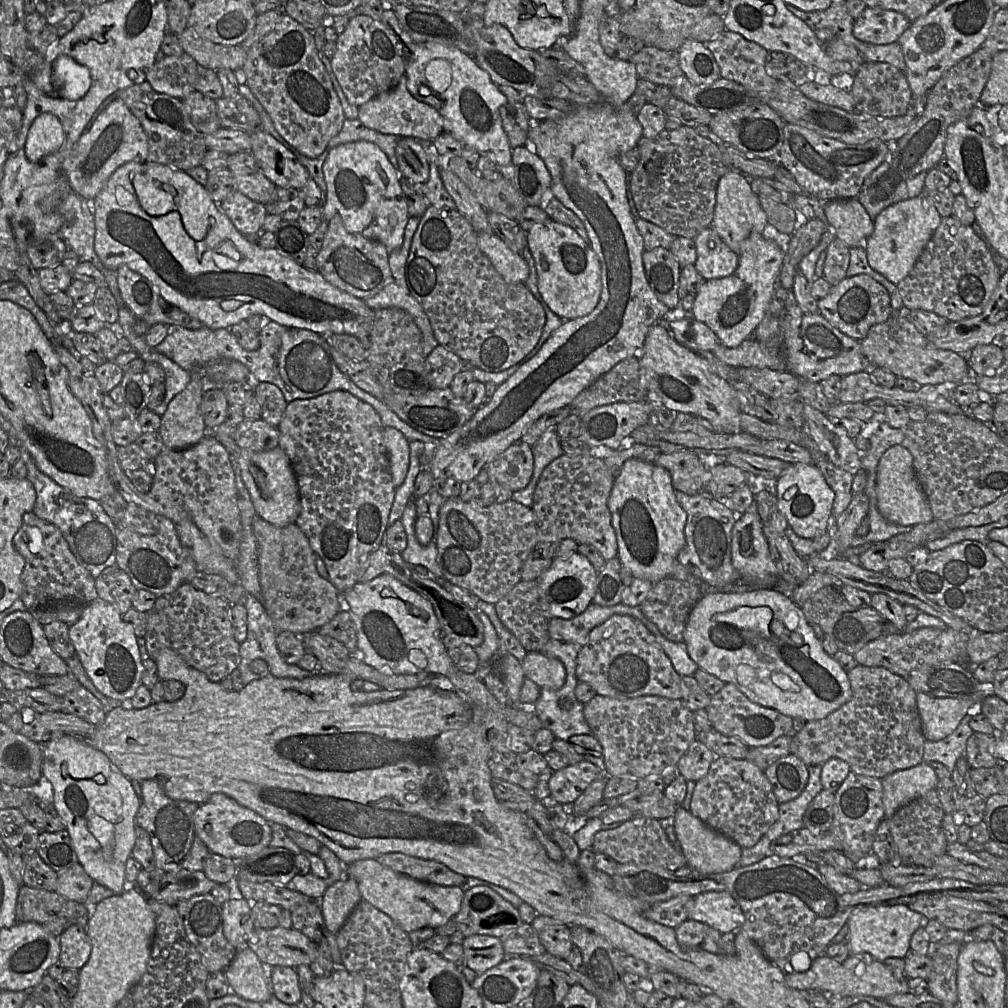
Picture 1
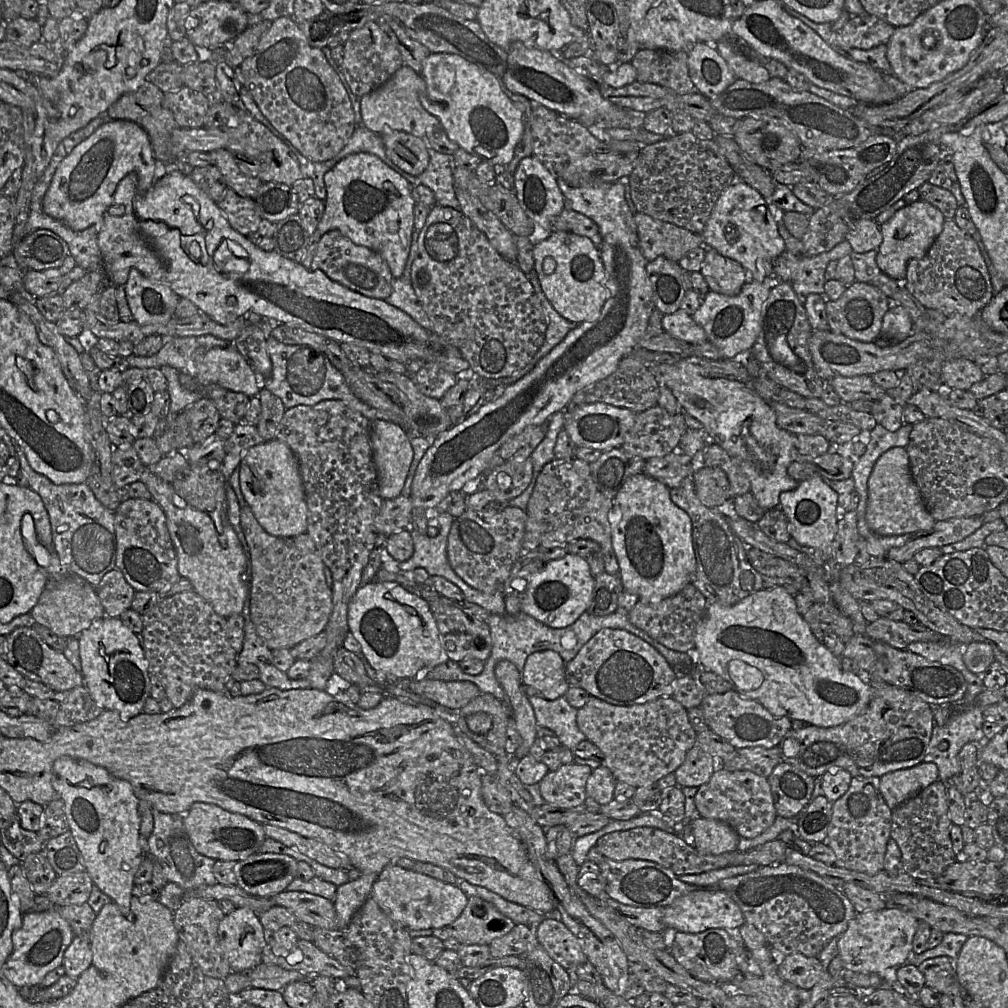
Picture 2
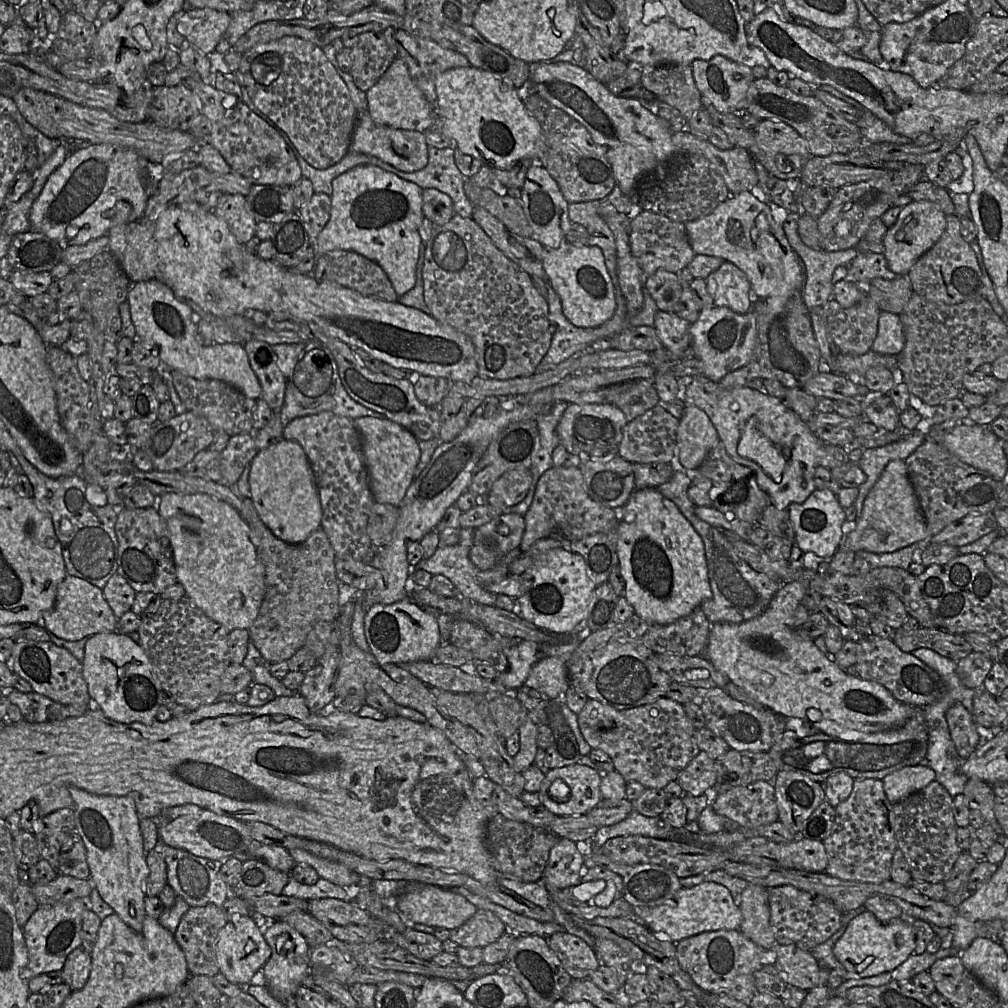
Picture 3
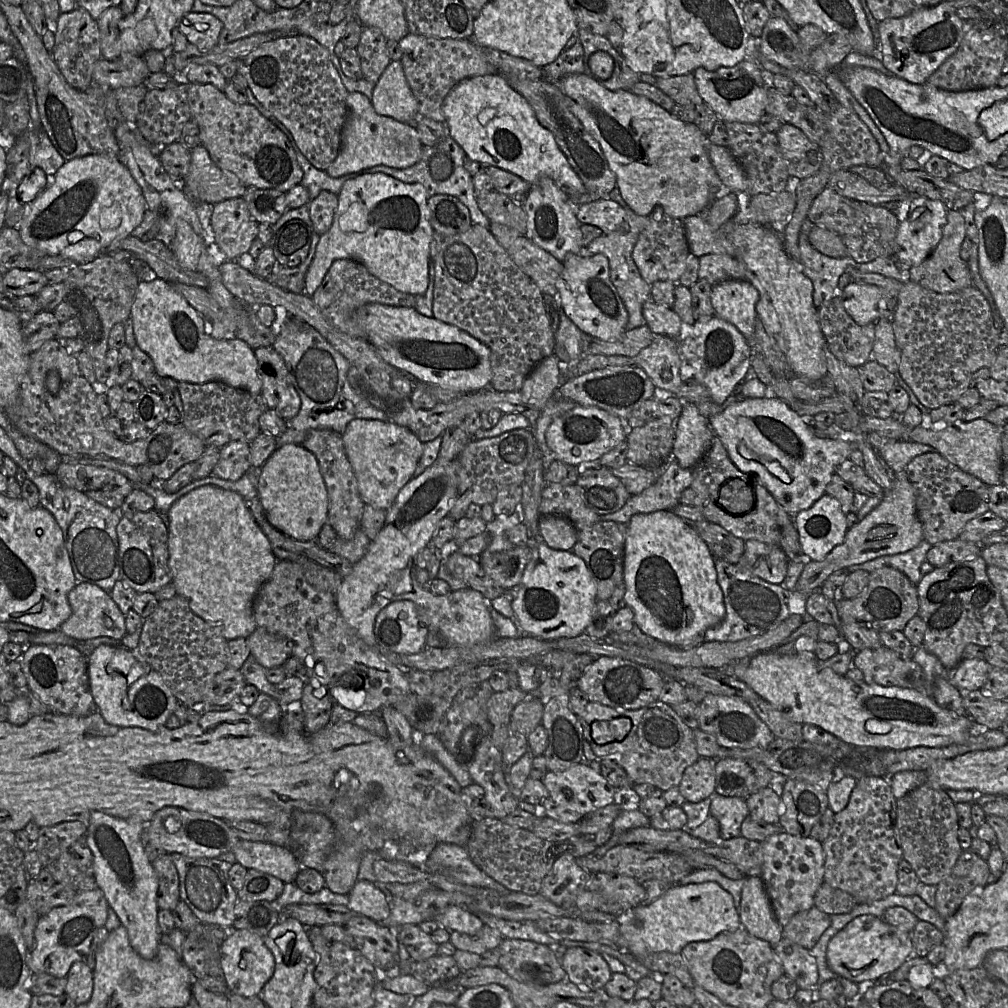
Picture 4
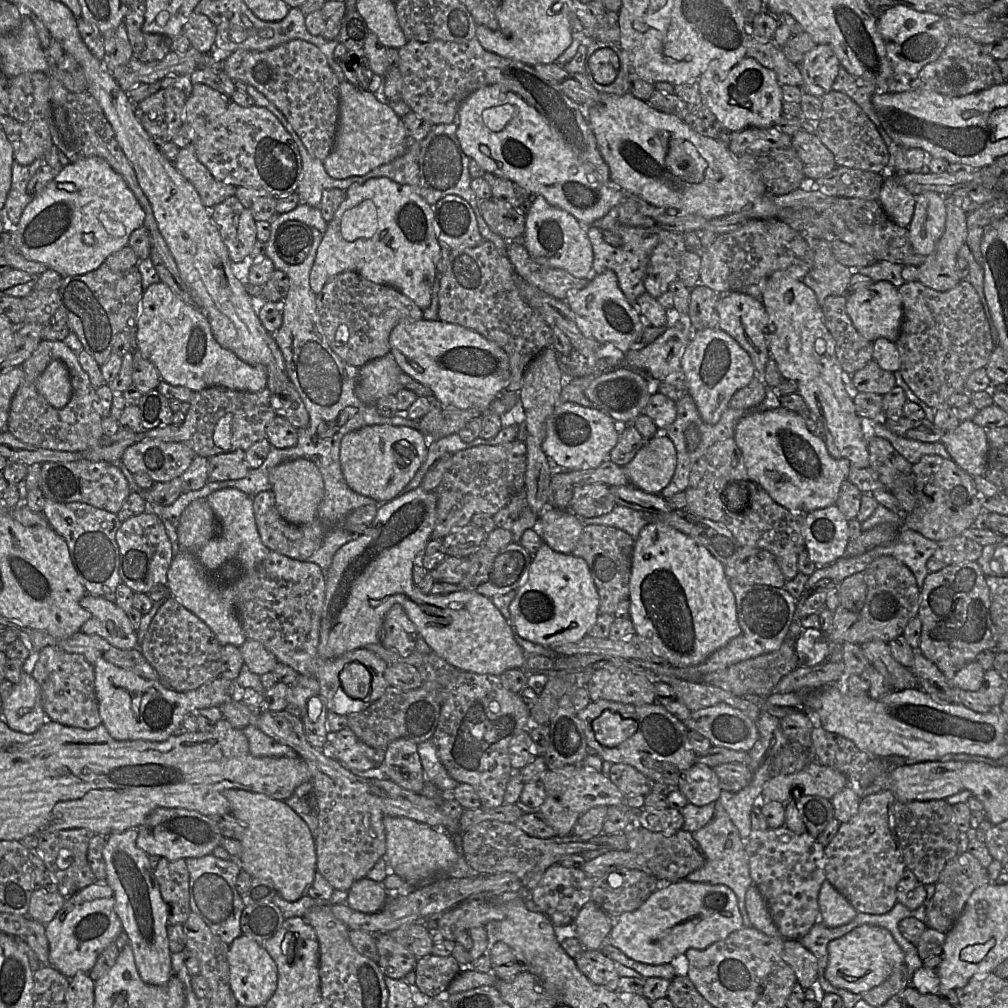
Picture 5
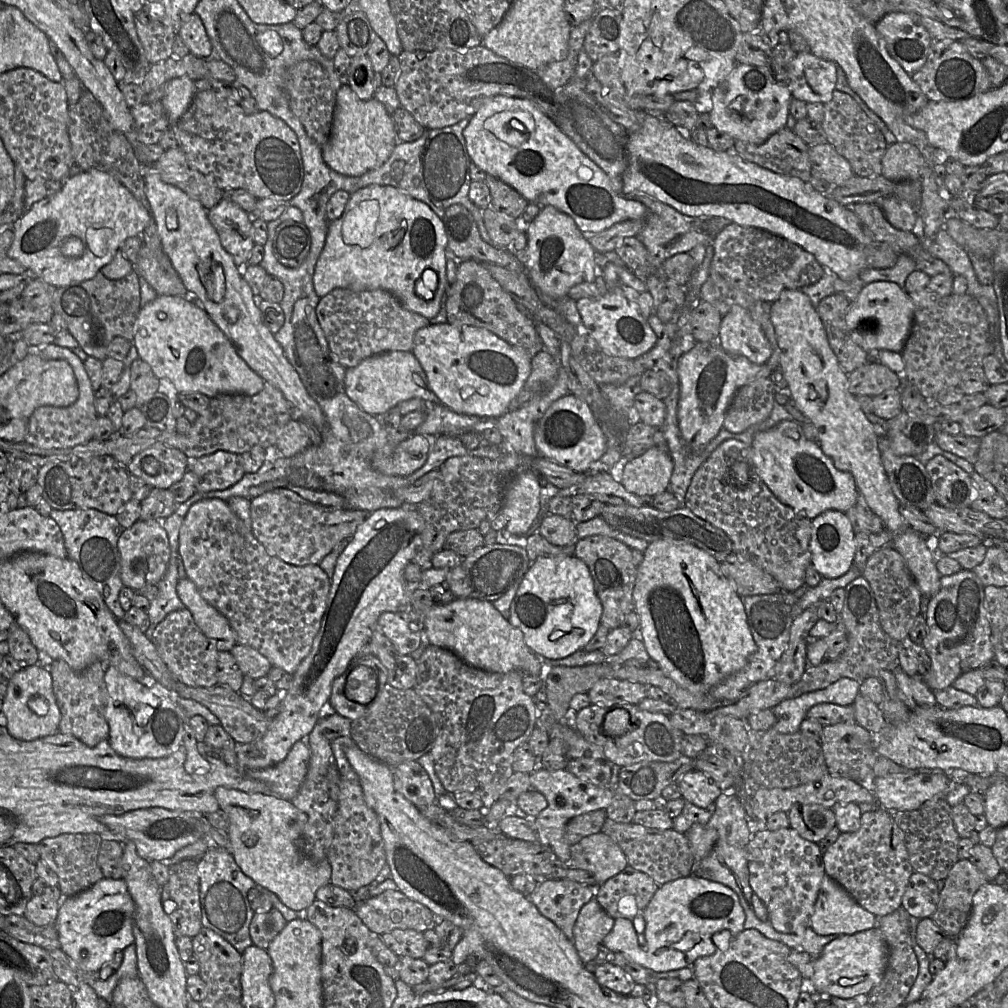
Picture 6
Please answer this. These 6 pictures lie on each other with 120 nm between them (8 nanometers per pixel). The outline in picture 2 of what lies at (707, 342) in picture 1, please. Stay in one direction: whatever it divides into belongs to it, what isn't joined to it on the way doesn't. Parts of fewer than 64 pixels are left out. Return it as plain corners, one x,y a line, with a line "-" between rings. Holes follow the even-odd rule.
680,309
673,314
663,316
662,328
672,337
691,345
707,341
704,329
694,321
692,316

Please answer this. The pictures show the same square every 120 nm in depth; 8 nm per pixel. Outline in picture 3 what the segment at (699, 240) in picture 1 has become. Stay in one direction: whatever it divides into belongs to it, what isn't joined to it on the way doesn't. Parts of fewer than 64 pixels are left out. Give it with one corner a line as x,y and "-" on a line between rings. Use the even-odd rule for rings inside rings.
724,261
705,280
714,306
727,307
739,314
745,314
752,309
751,284
746,274
735,264

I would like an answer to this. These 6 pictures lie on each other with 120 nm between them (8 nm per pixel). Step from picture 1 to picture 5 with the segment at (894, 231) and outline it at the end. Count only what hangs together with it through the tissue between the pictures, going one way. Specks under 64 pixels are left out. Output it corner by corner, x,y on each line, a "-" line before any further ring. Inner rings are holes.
927,191
915,196
912,220
907,227
909,240
915,253
929,256
934,253
945,230
945,197

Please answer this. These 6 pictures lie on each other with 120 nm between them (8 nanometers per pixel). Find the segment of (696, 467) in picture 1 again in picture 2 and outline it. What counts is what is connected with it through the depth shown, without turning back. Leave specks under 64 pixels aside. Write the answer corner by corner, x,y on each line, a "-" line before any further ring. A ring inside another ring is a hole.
673,451
663,457
646,460
643,473
660,481
669,489
678,488
687,477
692,476
693,461
679,451

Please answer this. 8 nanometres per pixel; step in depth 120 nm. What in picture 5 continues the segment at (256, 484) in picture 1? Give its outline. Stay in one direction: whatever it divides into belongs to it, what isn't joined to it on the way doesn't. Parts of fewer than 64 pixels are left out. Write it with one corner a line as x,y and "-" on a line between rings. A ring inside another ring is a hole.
299,458
281,463
270,471
269,481
276,508
285,521
304,525
317,519
318,509
324,498
324,482
319,469
312,461

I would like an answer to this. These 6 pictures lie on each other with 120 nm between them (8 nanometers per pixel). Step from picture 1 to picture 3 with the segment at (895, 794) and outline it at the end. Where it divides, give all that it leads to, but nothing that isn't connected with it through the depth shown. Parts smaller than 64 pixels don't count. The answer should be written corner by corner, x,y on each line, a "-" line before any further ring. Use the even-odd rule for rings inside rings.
917,764
896,770
886,775
882,781
887,799
895,804
923,789
935,778
935,771
931,767

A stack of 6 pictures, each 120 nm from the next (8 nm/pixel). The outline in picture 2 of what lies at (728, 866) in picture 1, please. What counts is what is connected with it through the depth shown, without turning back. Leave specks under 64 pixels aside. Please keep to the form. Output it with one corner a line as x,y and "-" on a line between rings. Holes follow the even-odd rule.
702,817
688,821
692,831
692,846
698,851
719,855
737,850
740,837
728,824

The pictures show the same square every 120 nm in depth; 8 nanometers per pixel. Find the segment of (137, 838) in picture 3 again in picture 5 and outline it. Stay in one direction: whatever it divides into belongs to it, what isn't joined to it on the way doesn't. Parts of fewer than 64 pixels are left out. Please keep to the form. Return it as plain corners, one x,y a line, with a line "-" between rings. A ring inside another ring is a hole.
131,828
106,837
103,848
106,883
113,890
115,912
130,940
141,979
150,985
164,985
174,975
167,936
167,906
161,897
149,855
136,845
137,836
137,829

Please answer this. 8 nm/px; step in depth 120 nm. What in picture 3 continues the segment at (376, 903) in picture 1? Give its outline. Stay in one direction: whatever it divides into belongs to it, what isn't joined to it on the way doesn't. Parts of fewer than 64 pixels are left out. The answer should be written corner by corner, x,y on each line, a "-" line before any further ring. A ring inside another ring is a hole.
421,884
396,898
397,911
415,924
452,930
464,924
477,911
464,896
431,884

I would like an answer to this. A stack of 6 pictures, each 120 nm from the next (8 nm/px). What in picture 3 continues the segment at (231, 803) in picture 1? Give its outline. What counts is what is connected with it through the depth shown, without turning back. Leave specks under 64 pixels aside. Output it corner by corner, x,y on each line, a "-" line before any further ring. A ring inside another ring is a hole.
195,804
167,808
155,821
158,835
165,844
211,860
220,860
232,857
240,851
247,851
254,841
245,822
216,814

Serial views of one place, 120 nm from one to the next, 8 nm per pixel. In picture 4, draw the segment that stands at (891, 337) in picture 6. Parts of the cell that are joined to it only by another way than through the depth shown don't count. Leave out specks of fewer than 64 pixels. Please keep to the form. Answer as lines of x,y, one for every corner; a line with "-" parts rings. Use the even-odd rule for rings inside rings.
852,281
842,290
840,297
846,312
858,325
864,326
889,317
884,293
875,285

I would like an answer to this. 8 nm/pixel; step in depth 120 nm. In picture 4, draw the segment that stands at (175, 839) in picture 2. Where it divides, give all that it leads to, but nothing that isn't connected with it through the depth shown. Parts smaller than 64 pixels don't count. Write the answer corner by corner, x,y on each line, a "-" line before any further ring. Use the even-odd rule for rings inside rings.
179,853
167,854
170,855
179,875
180,900
188,905
200,922
224,929
234,928
234,908
239,898
229,880
232,864
218,858
190,858

